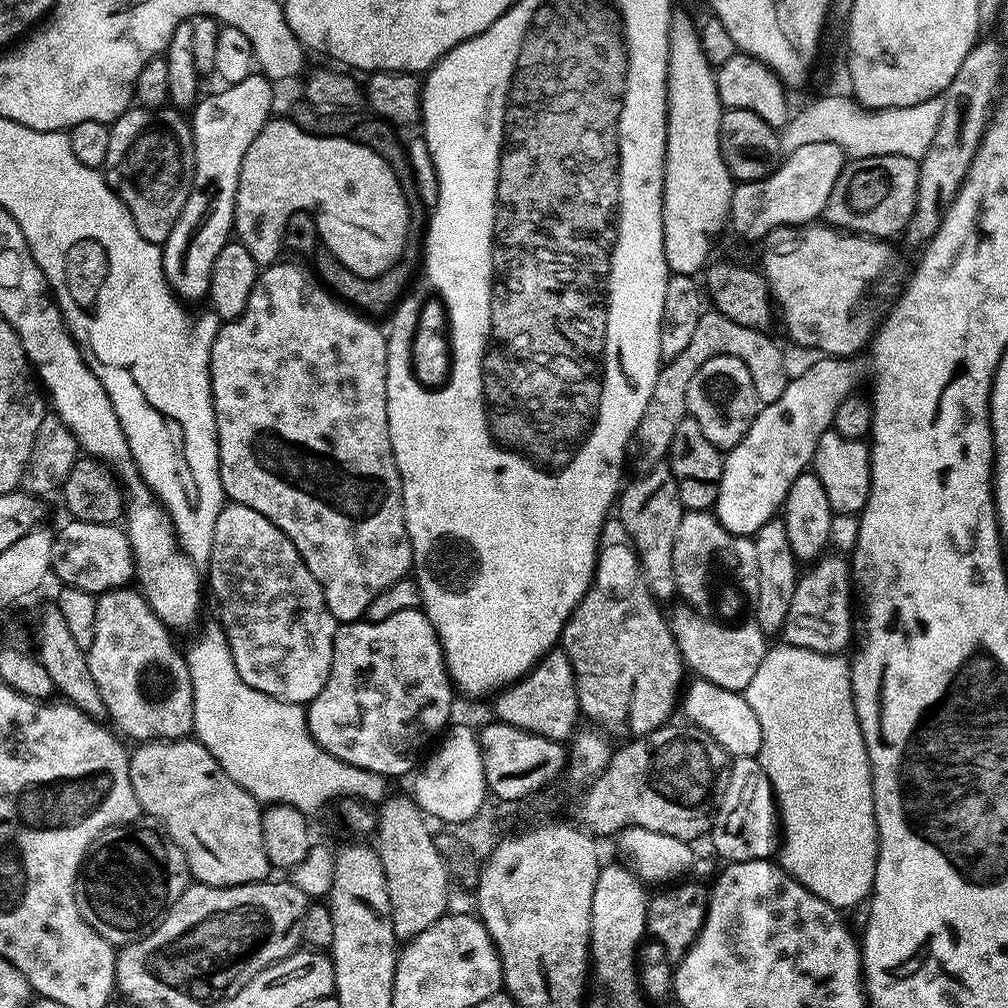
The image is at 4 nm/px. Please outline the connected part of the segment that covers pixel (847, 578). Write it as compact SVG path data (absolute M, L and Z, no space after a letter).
M825 554L819 561L811 565L809 572L799 573L794 598L790 601L790 610L786 613L786 622L782 633L793 649L801 648L804 652L840 652L848 643L854 640L854 585L852 573L845 557L840 554Z

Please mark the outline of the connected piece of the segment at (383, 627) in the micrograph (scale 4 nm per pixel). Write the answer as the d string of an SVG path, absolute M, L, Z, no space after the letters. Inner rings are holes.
M420 608L401 610L399 614L394 614L390 618L382 618L382 622L374 622L367 618L361 618L355 622L344 622L337 627L334 634L330 678L326 678L326 686L322 686L322 694L318 694L318 698L314 698L306 706L308 729L316 745L322 746L323 752L330 753L334 760L341 760L350 766L358 766L362 770L377 772L389 778L404 776L408 771L411 773L421 763L422 757L425 755L424 747L428 743L431 745L449 727L450 721L453 719L453 717L451 718L452 692L454 693L454 685L451 676L448 675L448 667L444 661L444 651L440 645L440 639L430 622L430 618Z

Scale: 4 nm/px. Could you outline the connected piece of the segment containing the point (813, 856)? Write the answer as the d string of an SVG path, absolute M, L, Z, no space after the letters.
M770 650L762 658L762 666L758 666L758 674L754 674L750 686L746 690L750 710L758 714L760 727L760 755L758 757L762 770L766 770L766 778L770 778L772 792L776 796L778 819L782 829L782 843L778 849L778 863L785 872L789 872L799 884L806 886L822 902L830 906L847 910L855 904L863 905L869 899L876 873L876 854L878 851L878 833L876 815L874 814L874 798L872 797L872 767L866 754L866 746L862 738L860 723L854 710L852 697L852 669L844 664L792 664L793 653Z

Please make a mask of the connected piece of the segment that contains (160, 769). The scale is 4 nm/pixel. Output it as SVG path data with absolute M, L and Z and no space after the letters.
M199 740L141 743L131 749L128 769L141 809L160 816L163 831L182 850L189 873L199 883L225 888L269 879L266 846L262 846L260 801L254 799L251 792L242 790Z

